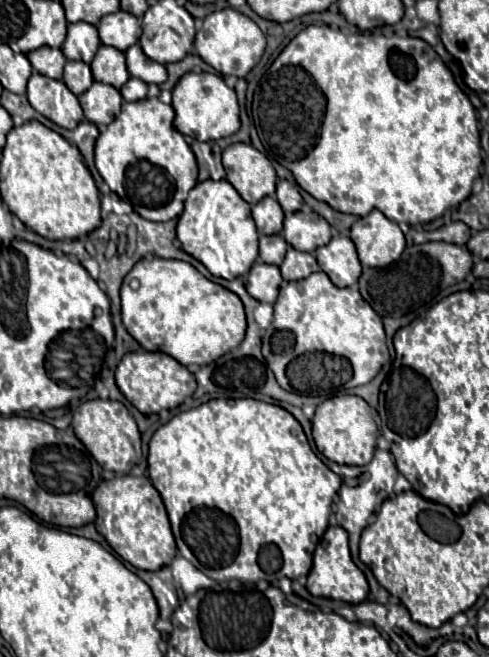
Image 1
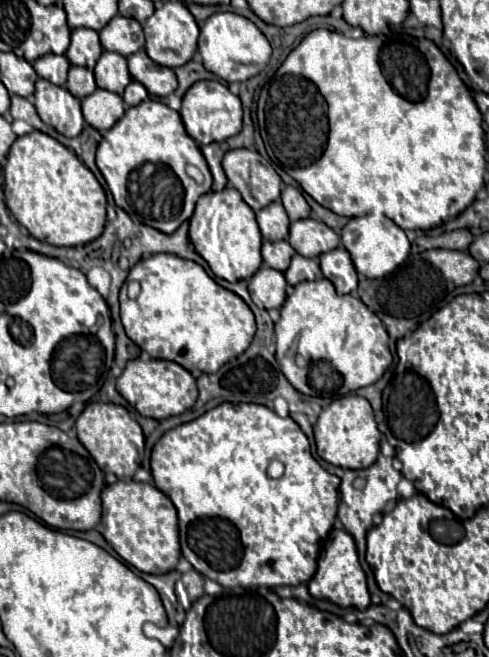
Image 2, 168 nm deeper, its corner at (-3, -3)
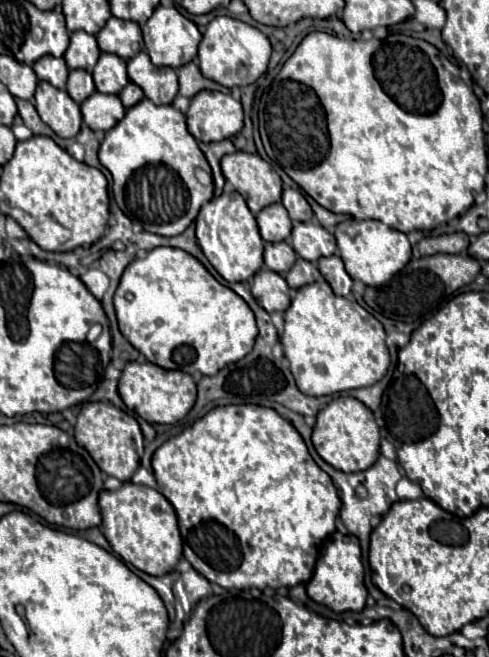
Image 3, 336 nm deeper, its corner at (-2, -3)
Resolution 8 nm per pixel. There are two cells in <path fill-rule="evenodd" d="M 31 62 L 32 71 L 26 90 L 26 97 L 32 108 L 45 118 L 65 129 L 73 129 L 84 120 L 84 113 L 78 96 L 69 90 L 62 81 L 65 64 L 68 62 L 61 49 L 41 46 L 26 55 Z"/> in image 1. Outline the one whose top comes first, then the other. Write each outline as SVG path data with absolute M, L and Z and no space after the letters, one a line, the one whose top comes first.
M41 46L37 50L28 52L26 56L34 71L54 80L62 79L64 67L68 60L61 49Z
M32 71L26 97L32 108L59 127L76 128L85 118L78 96L62 79L54 80Z

